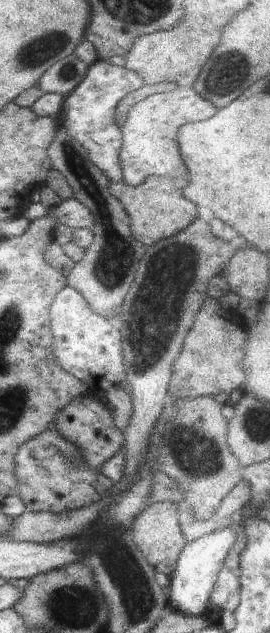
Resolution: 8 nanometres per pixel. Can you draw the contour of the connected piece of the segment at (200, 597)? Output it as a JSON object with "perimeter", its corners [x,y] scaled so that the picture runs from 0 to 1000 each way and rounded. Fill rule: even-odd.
{"perimeter":[[[789,840],[789,844],[767,844],[767,847],[681,859],[659,878],[652,899],[630,912],[630,924],[619,927],[626,934],[619,957],[663,964],[678,970],[767,973],[759,964],[767,964],[767,951],[778,951],[774,942],[796,926],[804,907],[826,900],[826,888],[848,872],[848,863],[863,859],[841,847],[863,847],[863,840],[848,840],[848,844]]]}

